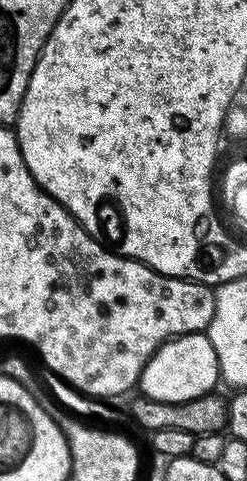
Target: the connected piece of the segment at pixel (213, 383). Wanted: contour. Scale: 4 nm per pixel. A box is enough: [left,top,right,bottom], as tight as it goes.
[139,333,221,403]

